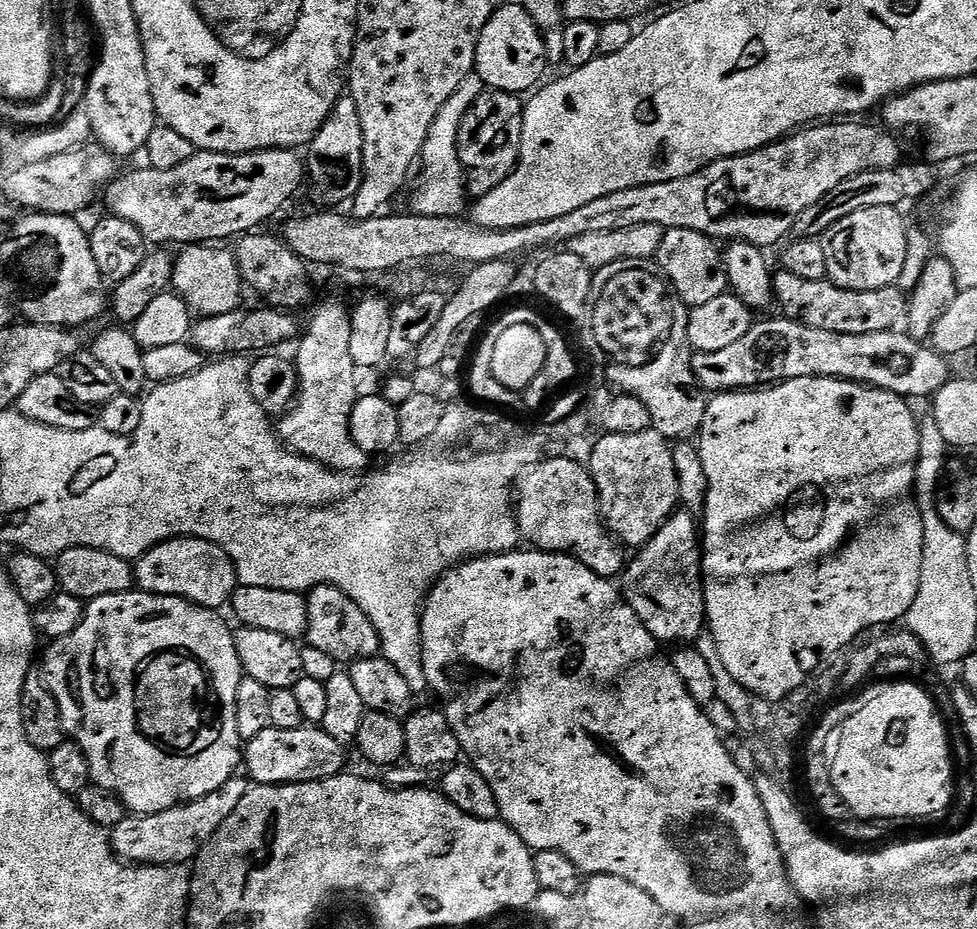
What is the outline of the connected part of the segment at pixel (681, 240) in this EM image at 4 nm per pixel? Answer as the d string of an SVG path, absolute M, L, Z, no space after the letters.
M667 229L656 251L654 263L671 284L677 300L689 309L706 306L706 302L729 291L721 245L698 230Z

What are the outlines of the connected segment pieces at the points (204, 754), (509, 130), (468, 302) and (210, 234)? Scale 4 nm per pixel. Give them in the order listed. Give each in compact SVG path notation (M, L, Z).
M139 590L106 594L102 598L87 601L84 617L82 622L78 622L78 630L74 630L74 634L66 634L66 638L53 640L47 647L42 675L50 694L54 694L54 702L58 702L67 739L82 746L82 754L86 754L86 762L90 766L91 783L114 793L129 813L149 816L162 810L177 808L179 804L188 804L191 800L206 798L206 794L214 794L218 786L237 775L242 764L242 741L238 734L234 698L238 698L238 682L242 679L242 669L233 629L228 629L227 622L213 609L201 608L199 604L192 604L177 596L156 596L153 592Z
M485 90L468 110L458 130L458 158L464 167L469 197L490 194L516 168L520 160L525 101L514 92Z
M495 260L485 264L477 264L471 269L472 272L456 288L453 296L449 295L444 301L442 318L438 318L438 326L422 338L422 346L418 346L414 357L415 367L417 369L429 369L430 367L438 368L439 362L445 357L446 350L449 349L450 342L453 341L454 334L464 321L468 320L473 314L484 316L488 311L503 298L508 292L508 287L516 280L516 268L513 261Z
M269 148L266 151L256 152L240 152L238 155L230 155L226 152L212 152L212 151L197 151L191 156L187 162L182 162L182 165L176 166L171 170L154 170L147 166L141 166L137 172L128 172L117 175L116 179L112 181L103 193L102 200L108 203L107 211L111 215L118 218L126 218L130 222L134 222L134 226L138 226L138 230L143 234L143 238L147 243L154 246L171 246L170 244L180 244L179 246L192 246L195 244L214 244L217 242L224 242L228 238L238 238L242 235L247 235L256 228L274 217L286 204L286 202L297 192L302 180L306 178L306 168L303 159L298 158L299 153L293 149L286 148Z

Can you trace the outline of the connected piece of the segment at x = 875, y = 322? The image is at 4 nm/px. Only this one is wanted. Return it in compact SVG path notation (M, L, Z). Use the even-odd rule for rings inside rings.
M780 270L773 275L772 290L775 303L778 308L780 304L781 310L784 311L781 313L787 319L814 326L814 330L830 330L834 334L878 334L899 329L908 318L909 297L896 284L878 290L846 290L829 279L806 282L806 278L797 278L794 274Z

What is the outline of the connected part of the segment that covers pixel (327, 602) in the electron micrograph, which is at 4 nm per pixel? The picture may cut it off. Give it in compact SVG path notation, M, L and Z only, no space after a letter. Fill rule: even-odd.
M320 584L307 593L308 630L306 633L307 647L323 650L336 660L337 665L348 666L354 660L365 660L371 656L380 656L382 649L378 630L374 630L374 622L362 614L358 602L347 596L338 586Z

